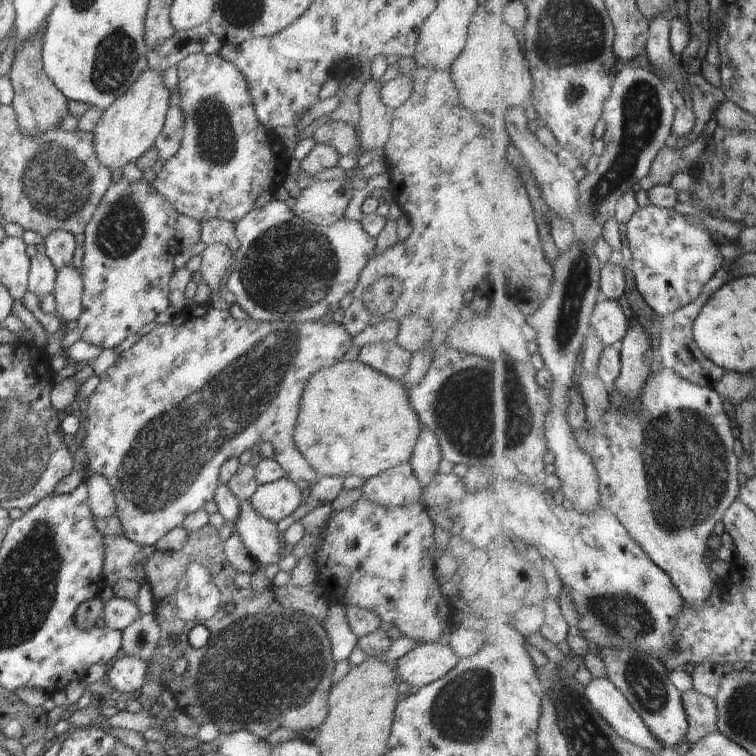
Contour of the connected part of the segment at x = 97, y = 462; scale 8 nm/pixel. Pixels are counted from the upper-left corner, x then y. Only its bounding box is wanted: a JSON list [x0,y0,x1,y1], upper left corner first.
[78,304,352,545]

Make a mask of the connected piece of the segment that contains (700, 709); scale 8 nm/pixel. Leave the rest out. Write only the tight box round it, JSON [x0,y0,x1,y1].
[683,689,720,746]

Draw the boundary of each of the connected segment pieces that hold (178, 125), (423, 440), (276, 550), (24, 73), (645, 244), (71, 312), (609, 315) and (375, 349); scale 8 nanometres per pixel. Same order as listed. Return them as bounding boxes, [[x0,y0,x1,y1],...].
[[155,106,184,161],[409,426,441,487],[233,500,282,568],[9,22,68,136],[627,203,724,317],[52,264,84,323],[592,298,630,346],[357,341,412,381]]

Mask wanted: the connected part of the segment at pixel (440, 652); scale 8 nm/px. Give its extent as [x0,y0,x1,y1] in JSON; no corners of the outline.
[393,642,458,687]

